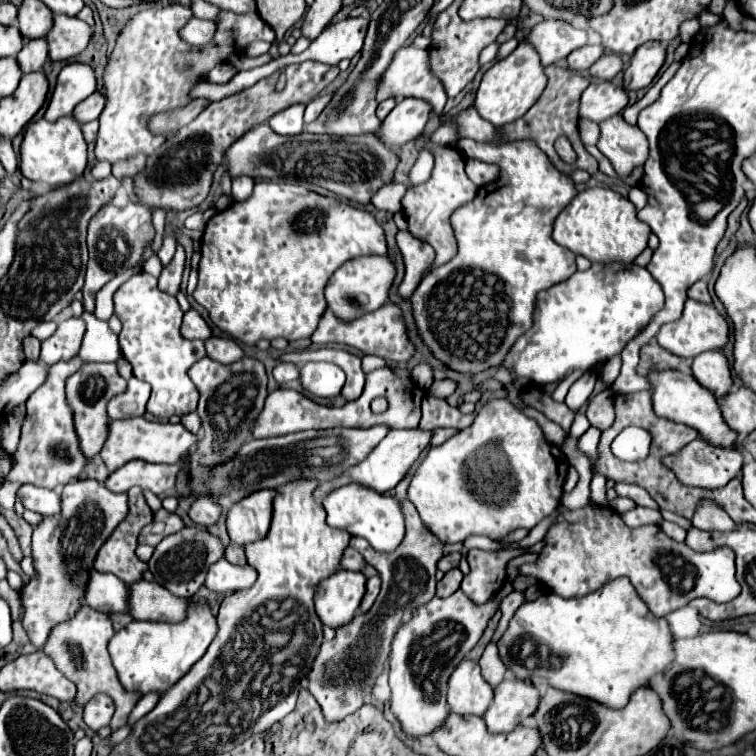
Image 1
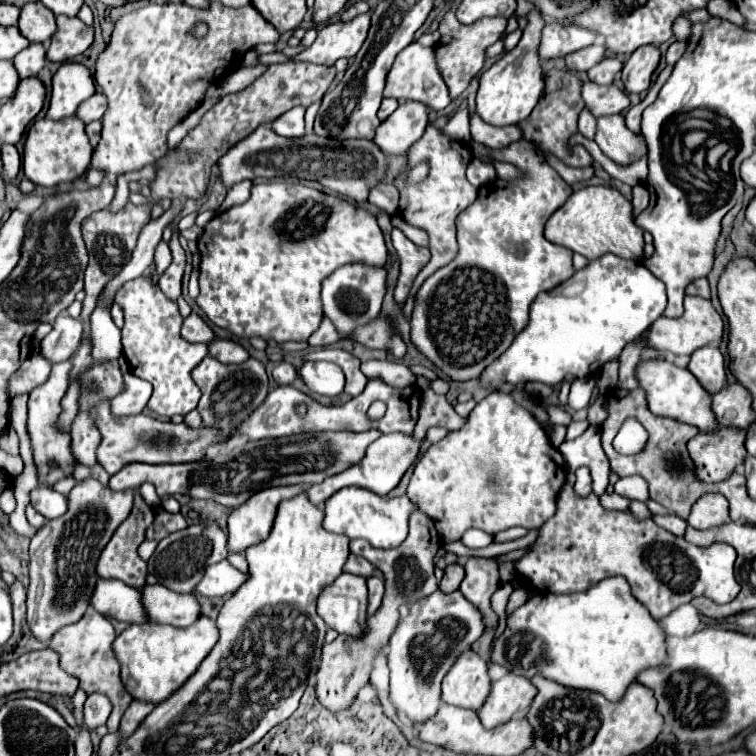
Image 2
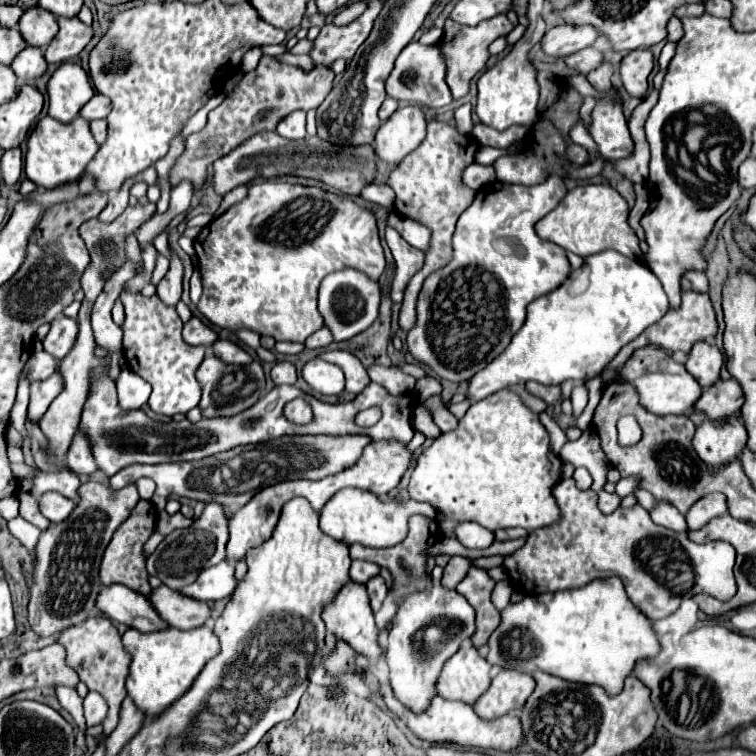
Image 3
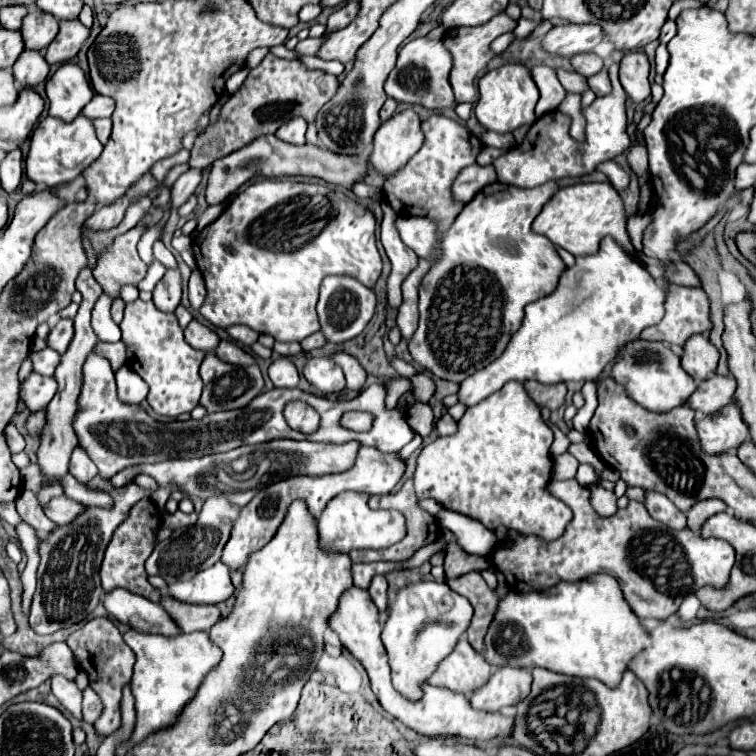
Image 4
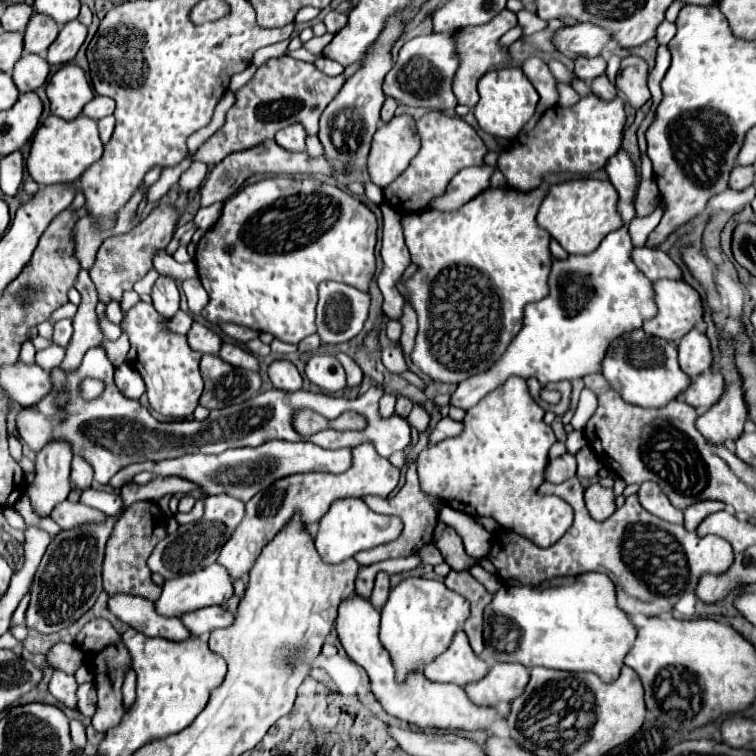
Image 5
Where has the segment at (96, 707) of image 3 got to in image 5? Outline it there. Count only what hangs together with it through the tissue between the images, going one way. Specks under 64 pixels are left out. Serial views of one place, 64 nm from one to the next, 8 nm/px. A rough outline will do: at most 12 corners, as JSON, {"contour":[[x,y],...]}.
{"contour":[[92,682],[76,690],[78,712],[90,718],[96,710]]}

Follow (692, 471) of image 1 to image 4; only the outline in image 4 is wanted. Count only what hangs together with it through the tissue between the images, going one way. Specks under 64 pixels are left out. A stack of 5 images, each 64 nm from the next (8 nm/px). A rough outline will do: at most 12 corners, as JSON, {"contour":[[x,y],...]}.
{"contour":[[738,402],[696,422],[706,452],[750,438]]}

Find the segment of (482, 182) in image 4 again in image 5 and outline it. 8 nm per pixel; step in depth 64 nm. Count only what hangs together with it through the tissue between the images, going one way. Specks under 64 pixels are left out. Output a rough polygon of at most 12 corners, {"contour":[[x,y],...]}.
{"contour":[[492,166],[464,168],[430,210],[456,210],[488,188]]}

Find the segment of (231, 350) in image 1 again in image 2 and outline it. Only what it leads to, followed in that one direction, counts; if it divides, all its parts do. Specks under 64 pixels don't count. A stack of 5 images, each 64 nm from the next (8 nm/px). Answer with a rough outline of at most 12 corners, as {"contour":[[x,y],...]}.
{"contour":[[212,340],[210,356],[242,364],[248,352],[232,340]]}

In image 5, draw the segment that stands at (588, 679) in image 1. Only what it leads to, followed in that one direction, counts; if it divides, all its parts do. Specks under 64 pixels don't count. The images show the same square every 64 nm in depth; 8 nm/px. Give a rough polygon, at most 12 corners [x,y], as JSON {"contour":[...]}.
{"contour":[[614,584],[502,586],[484,646],[616,680],[636,628]]}

